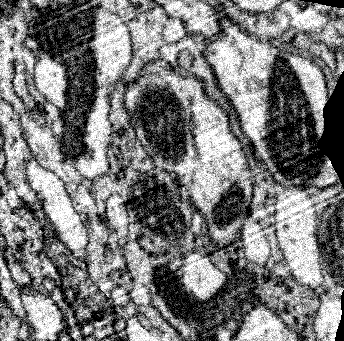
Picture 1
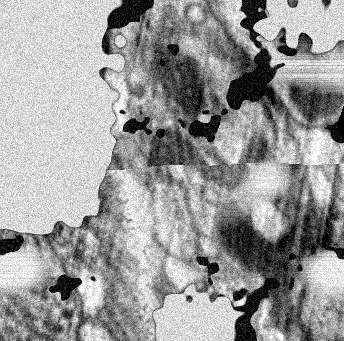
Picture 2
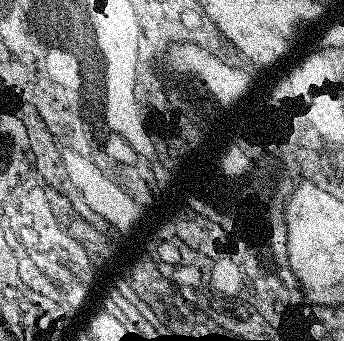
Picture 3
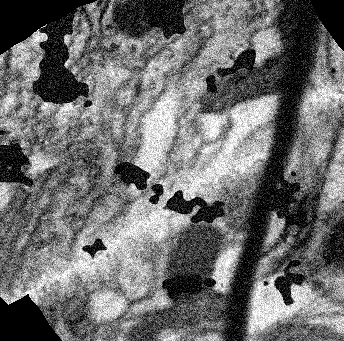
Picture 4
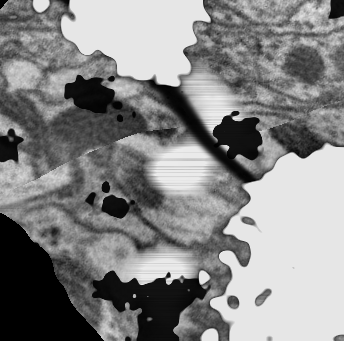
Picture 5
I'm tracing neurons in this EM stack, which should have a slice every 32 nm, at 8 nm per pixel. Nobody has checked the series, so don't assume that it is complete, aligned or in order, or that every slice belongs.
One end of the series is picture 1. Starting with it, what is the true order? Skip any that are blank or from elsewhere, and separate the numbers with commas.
1, 2, 3, 4, 5

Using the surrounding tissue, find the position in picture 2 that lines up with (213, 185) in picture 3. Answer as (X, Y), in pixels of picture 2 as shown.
(249, 247)

